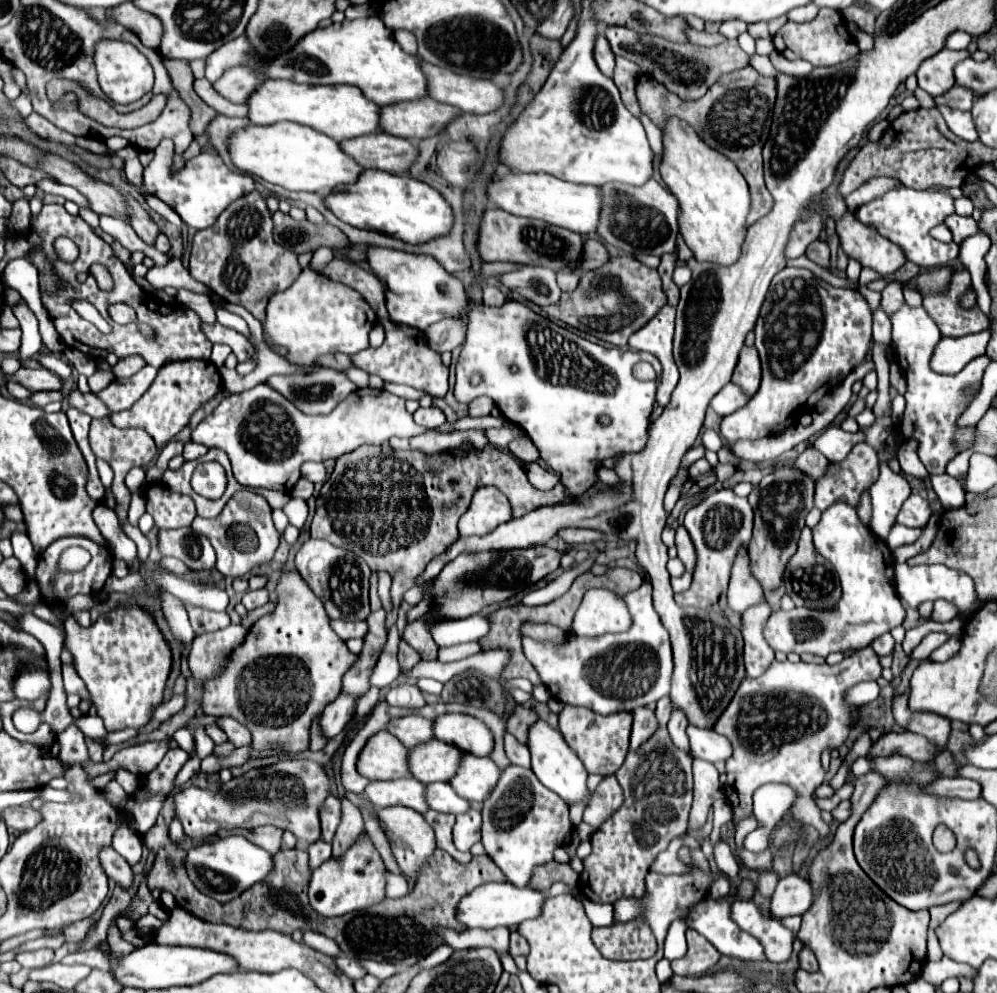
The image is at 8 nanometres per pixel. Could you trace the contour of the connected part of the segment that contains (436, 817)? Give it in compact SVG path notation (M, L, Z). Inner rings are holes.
M429 810L425 814L425 820L429 822L429 826L435 830L435 838L437 838L437 848L439 850L445 850L449 852L455 860L459 860L461 864L467 864L471 860L471 854L469 852L459 852L455 846L453 846L453 840L451 840L451 828L455 824L455 816L453 814L439 814L435 810Z

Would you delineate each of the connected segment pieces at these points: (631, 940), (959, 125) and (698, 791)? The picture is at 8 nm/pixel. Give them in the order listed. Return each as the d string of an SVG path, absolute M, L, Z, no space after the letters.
M635 920L633 924L593 928L593 942L605 958L613 960L649 958L657 950L655 936L647 924L643 924L643 920Z
M939 106L939 112L943 114L943 118L945 118L947 126L951 128L951 132L955 132L959 138L963 138L963 140L967 140L967 142L979 140L979 134L977 134L977 130L975 130L971 112L949 110L947 106Z
M693 760L693 808L689 814L689 830L695 830L705 824L707 812L717 798L723 798L723 786L719 782L719 772L711 762Z

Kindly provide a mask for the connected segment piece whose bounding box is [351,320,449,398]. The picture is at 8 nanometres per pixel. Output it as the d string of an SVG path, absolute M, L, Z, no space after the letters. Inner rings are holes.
M387 320L387 324L383 324L383 328L385 328L385 342L379 348L367 348L363 352L353 354L351 356L353 364L369 374L383 378L385 382L407 384L417 390L425 390L431 396L443 398L449 390L449 382L447 382L449 370L441 364L441 356L437 352L429 350L425 334L419 332L417 328L395 324L391 320Z

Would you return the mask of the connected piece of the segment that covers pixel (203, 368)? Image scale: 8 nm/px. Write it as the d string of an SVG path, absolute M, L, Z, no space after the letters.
M181 360L165 364L151 388L141 396L137 406L111 414L111 422L117 428L141 428L145 430L157 446L167 444L175 434L179 434L191 420L191 416L209 400L213 400L223 390L219 370L209 360Z

